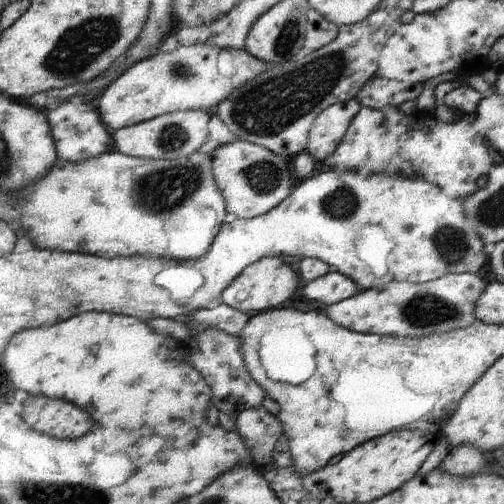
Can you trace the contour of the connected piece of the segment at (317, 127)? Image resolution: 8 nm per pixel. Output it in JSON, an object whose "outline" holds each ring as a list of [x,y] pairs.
{"outline":[[[350,99],[319,112],[310,130],[307,151],[319,162],[334,154],[360,108],[356,99]]]}

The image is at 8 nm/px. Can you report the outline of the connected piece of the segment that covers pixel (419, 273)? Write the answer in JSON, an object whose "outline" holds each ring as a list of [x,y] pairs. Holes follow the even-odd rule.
{"outline":[[[388,166],[388,168],[384,170],[384,172],[379,172],[378,174],[373,174],[372,176],[366,176],[366,178],[364,178],[364,176],[362,176],[361,174],[358,174],[358,172],[350,172],[350,170],[348,170],[348,172],[338,172],[338,170],[328,170],[327,173],[320,172],[320,174],[318,175],[313,175],[312,177],[308,177],[307,180],[304,180],[304,182],[302,182],[302,184],[298,184],[298,186],[294,188],[294,192],[290,193],[288,195],[288,198],[286,198],[284,202],[281,202],[280,206],[277,206],[276,208],[274,208],[274,210],[270,210],[270,212],[267,212],[266,214],[263,214],[262,216],[257,216],[256,218],[251,218],[250,220],[236,217],[232,222],[223,224],[220,227],[220,232],[216,234],[216,238],[214,239],[214,242],[212,242],[212,246],[210,246],[210,250],[208,250],[208,254],[205,254],[202,258],[199,258],[198,260],[189,260],[185,264],[190,264],[192,267],[196,267],[196,270],[200,272],[200,274],[202,274],[202,276],[204,277],[204,284],[202,284],[200,288],[196,289],[196,306],[194,306],[194,308],[198,310],[198,309],[213,309],[218,304],[218,300],[221,298],[221,294],[222,292],[224,292],[224,289],[230,286],[230,283],[232,282],[232,280],[234,280],[234,278],[236,278],[236,276],[240,274],[240,272],[242,272],[244,268],[246,268],[247,266],[250,266],[250,264],[256,262],[256,260],[260,260],[260,258],[266,258],[268,256],[273,256],[273,255],[279,256],[281,254],[287,254],[288,256],[299,256],[300,258],[314,257],[314,258],[322,259],[322,262],[326,262],[326,264],[333,266],[334,270],[341,272],[342,274],[345,274],[346,276],[349,276],[358,286],[360,286],[362,290],[365,291],[365,290],[370,290],[373,288],[382,288],[383,286],[386,286],[386,284],[388,284],[389,282],[392,282],[392,280],[395,280],[398,282],[411,282],[412,284],[424,284],[425,282],[430,282],[430,281],[442,278],[442,276],[446,276],[446,274],[472,273],[472,274],[478,275],[478,272],[484,266],[486,266],[486,264],[489,262],[488,253],[489,253],[489,248],[484,245],[484,242],[482,242],[480,238],[478,238],[478,235],[476,234],[476,232],[474,232],[474,230],[470,228],[470,224],[468,224],[468,222],[464,220],[464,206],[462,206],[462,203],[459,200],[452,200],[452,198],[448,198],[448,196],[444,194],[444,191],[440,190],[440,188],[436,186],[436,184],[430,184],[430,182],[426,182],[424,178],[418,178],[418,176],[404,176],[401,174],[396,174],[396,172],[392,172],[392,170],[390,170],[390,166]],[[402,204],[416,204],[416,224],[414,224],[414,228],[412,228],[412,230],[402,230],[400,234],[396,234],[396,236],[394,236],[394,238],[396,238],[394,242],[398,242],[398,246],[402,246],[402,248],[398,248],[398,252],[400,252],[400,254],[398,254],[398,258],[392,258],[392,260],[388,260],[388,274],[384,274],[382,278],[378,278],[378,276],[374,276],[374,274],[372,274],[372,270],[370,270],[370,266],[368,266],[368,264],[366,264],[365,262],[362,262],[362,260],[358,258],[357,250],[356,250],[356,238],[358,238],[358,234],[360,234],[360,230],[362,230],[362,228],[364,228],[366,224],[384,224],[384,226],[386,226],[386,224],[388,224],[388,226],[400,226],[400,224],[404,224],[404,222],[408,220],[408,216],[404,216],[404,210],[402,210],[402,208],[406,208],[406,206],[402,206]]]}

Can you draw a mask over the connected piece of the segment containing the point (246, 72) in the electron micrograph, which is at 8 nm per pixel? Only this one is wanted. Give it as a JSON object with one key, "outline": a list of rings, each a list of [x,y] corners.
{"outline":[[[212,44],[180,46],[170,53],[160,50],[155,56],[128,67],[120,78],[116,78],[101,92],[94,101],[98,114],[109,130],[115,131],[174,111],[210,112],[210,108],[218,106],[224,98],[228,98],[232,90],[264,73],[265,62],[248,54],[245,48],[232,52],[238,62],[238,72],[234,78],[228,80],[218,74],[218,54],[220,54],[218,46]]]}

